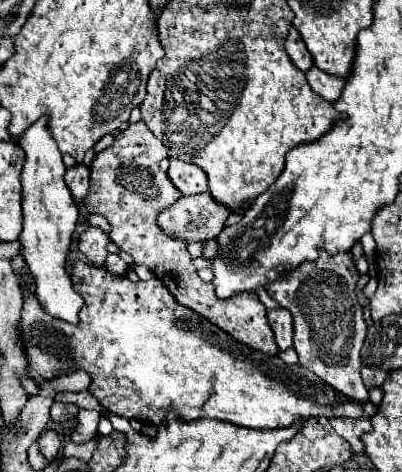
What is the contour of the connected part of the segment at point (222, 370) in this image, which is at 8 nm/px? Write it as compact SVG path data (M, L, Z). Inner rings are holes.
M77 262L73 266L73 284L75 290L85 300L79 312L79 326L69 326L67 322L59 322L57 318L49 318L43 310L39 310L39 302L33 294L23 292L23 338L25 352L29 354L29 366L41 376L41 380L53 380L59 370L75 364L91 374L89 392L105 406L109 412L135 418L147 424L161 426L167 420L169 412L175 412L181 422L191 422L197 418L217 418L237 426L255 428L255 430L275 430L293 426L299 420L311 416L325 418L371 418L377 414L377 404L371 400L359 404L341 392L333 390L329 384L321 382L313 372L295 364L289 366L281 362L277 356L265 356L257 350L249 350L241 346L241 342L229 338L223 330L217 330L209 320L193 314L193 310L181 306L165 288L159 278L151 278L145 282L131 282L127 276L115 276L101 266L89 266L85 262Z

